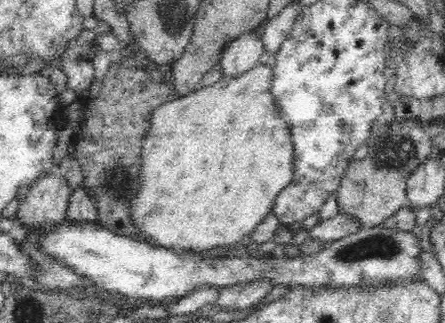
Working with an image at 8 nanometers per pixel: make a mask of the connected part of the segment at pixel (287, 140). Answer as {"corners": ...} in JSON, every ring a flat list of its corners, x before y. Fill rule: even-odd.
{"corners":[[259,62,255,68,239,74,239,76,221,76,215,84,203,86,195,89,183,97,177,97,166,101,155,108,153,113,152,125,148,139,145,141,145,148,142,148,143,163,143,186,139,197,134,202,133,219,137,221,140,229,147,235,157,240,161,247,169,248,173,246,181,247,185,252,201,253,217,247,236,247,240,244,244,236,252,234,253,230,272,214,273,208,277,202,277,196,289,187,289,184,295,180,297,169,297,153,292,137,292,130,289,123,280,115,278,104,273,94,273,79,275,78,276,62,271,66]]}

